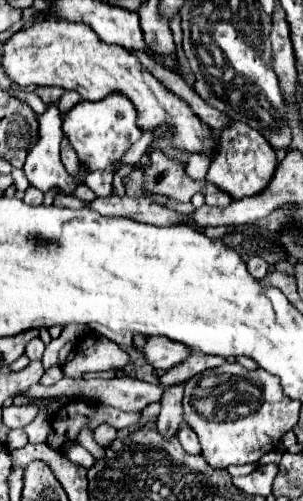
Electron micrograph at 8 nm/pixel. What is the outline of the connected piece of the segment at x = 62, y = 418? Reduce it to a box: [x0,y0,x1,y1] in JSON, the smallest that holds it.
[48,400,140,452]

